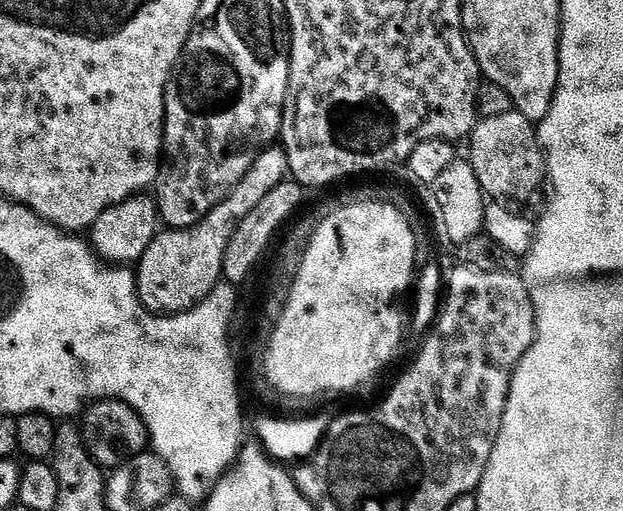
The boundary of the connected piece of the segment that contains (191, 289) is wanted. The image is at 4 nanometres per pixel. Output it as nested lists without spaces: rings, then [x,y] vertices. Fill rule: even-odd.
[[[270,146],[257,155],[251,170],[247,170],[243,182],[239,182],[239,186],[235,186],[233,193],[219,206],[215,206],[215,210],[208,212],[198,224],[190,228],[158,231],[156,238],[151,242],[151,246],[147,246],[147,250],[135,265],[137,297],[141,299],[141,303],[151,312],[176,314],[188,312],[189,309],[200,304],[202,300],[210,299],[222,279],[223,254],[227,254],[227,246],[231,242],[239,222],[243,218],[247,218],[247,214],[251,214],[251,210],[255,210],[255,206],[259,206],[259,202],[263,202],[263,198],[267,198],[267,194],[271,194],[271,190],[275,190],[275,186],[283,183],[288,176],[289,163],[284,147]]]

